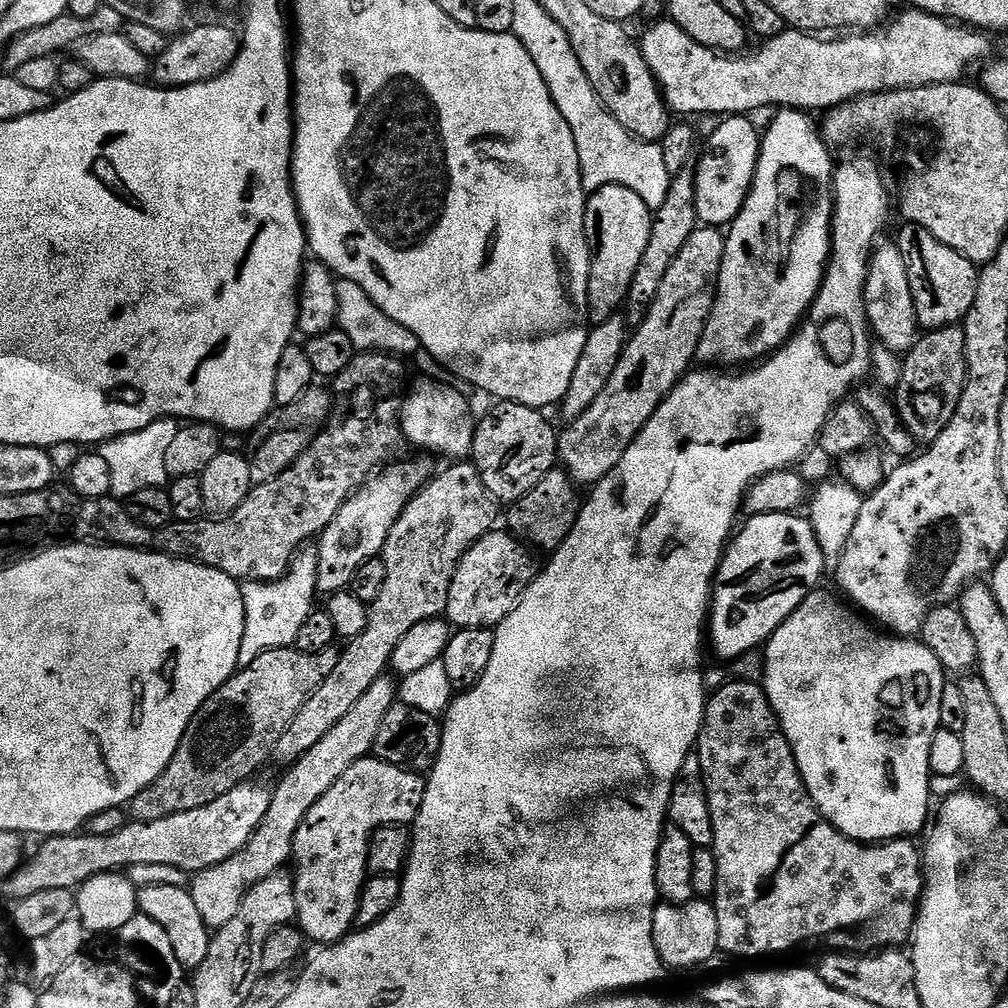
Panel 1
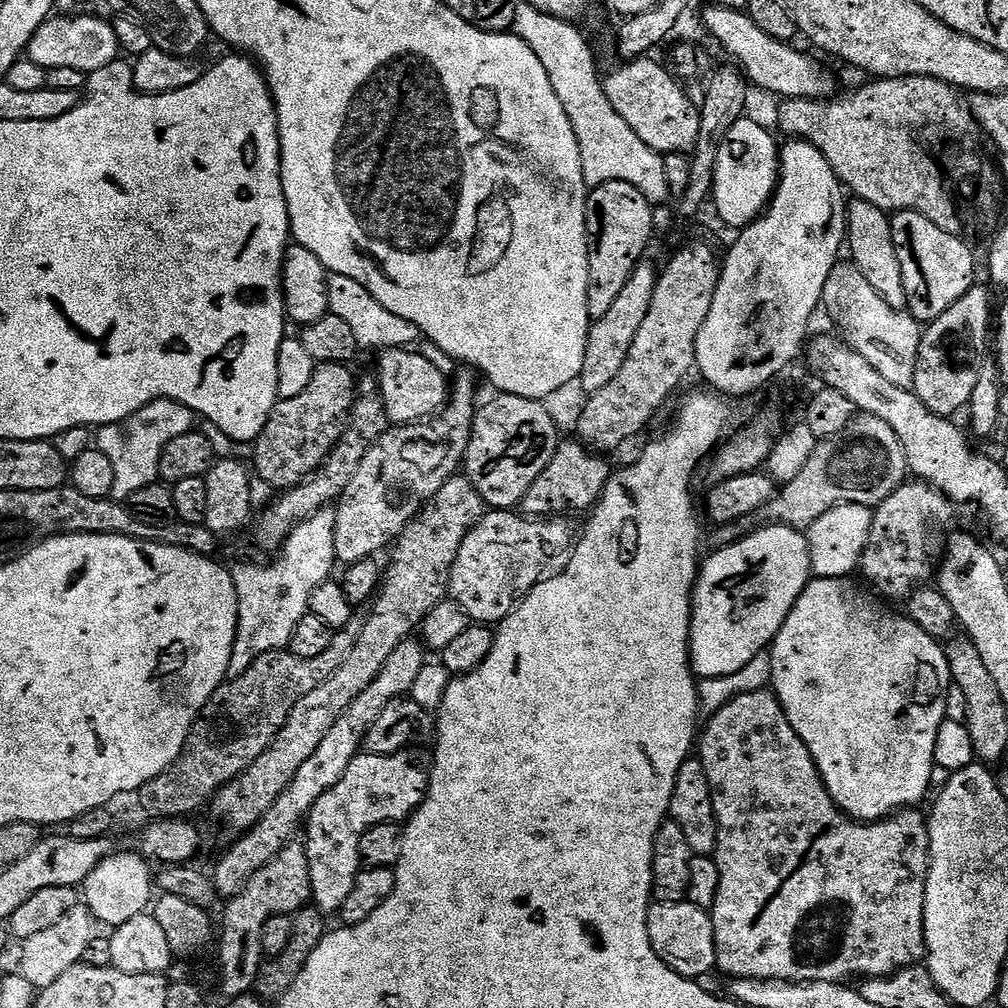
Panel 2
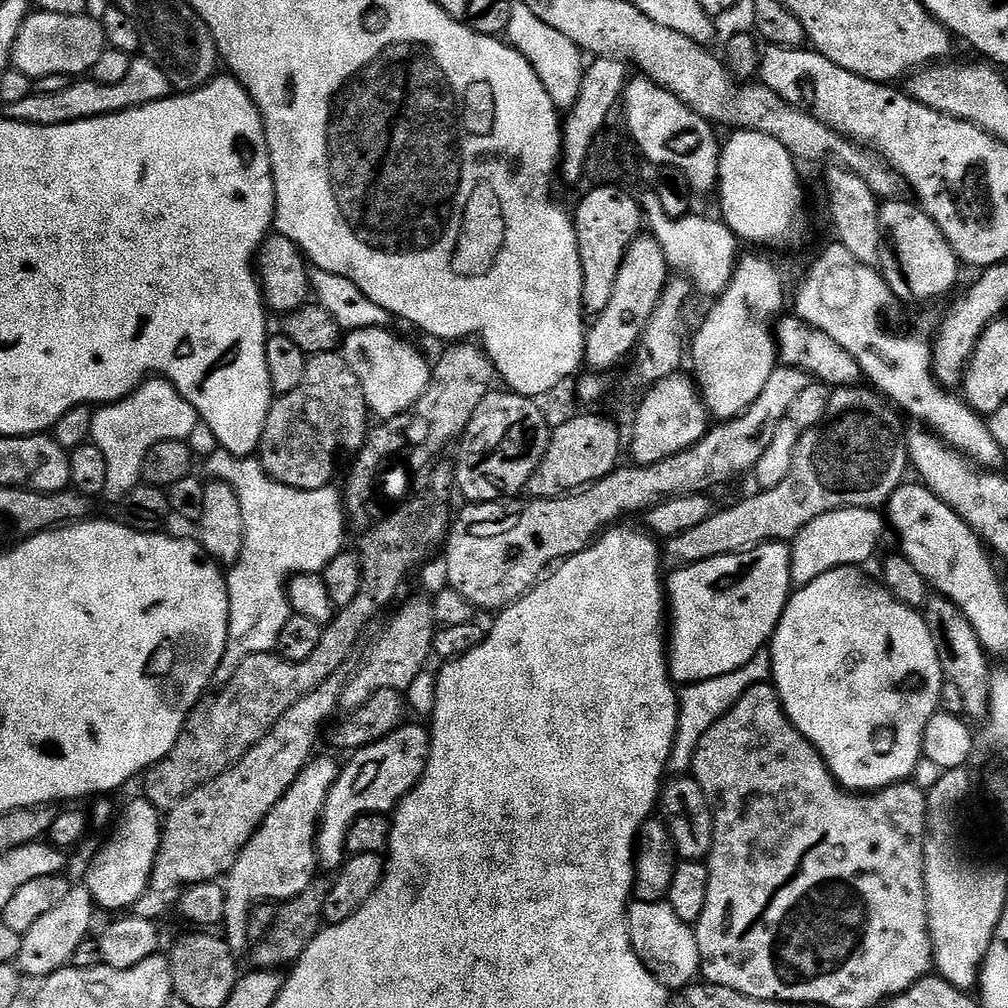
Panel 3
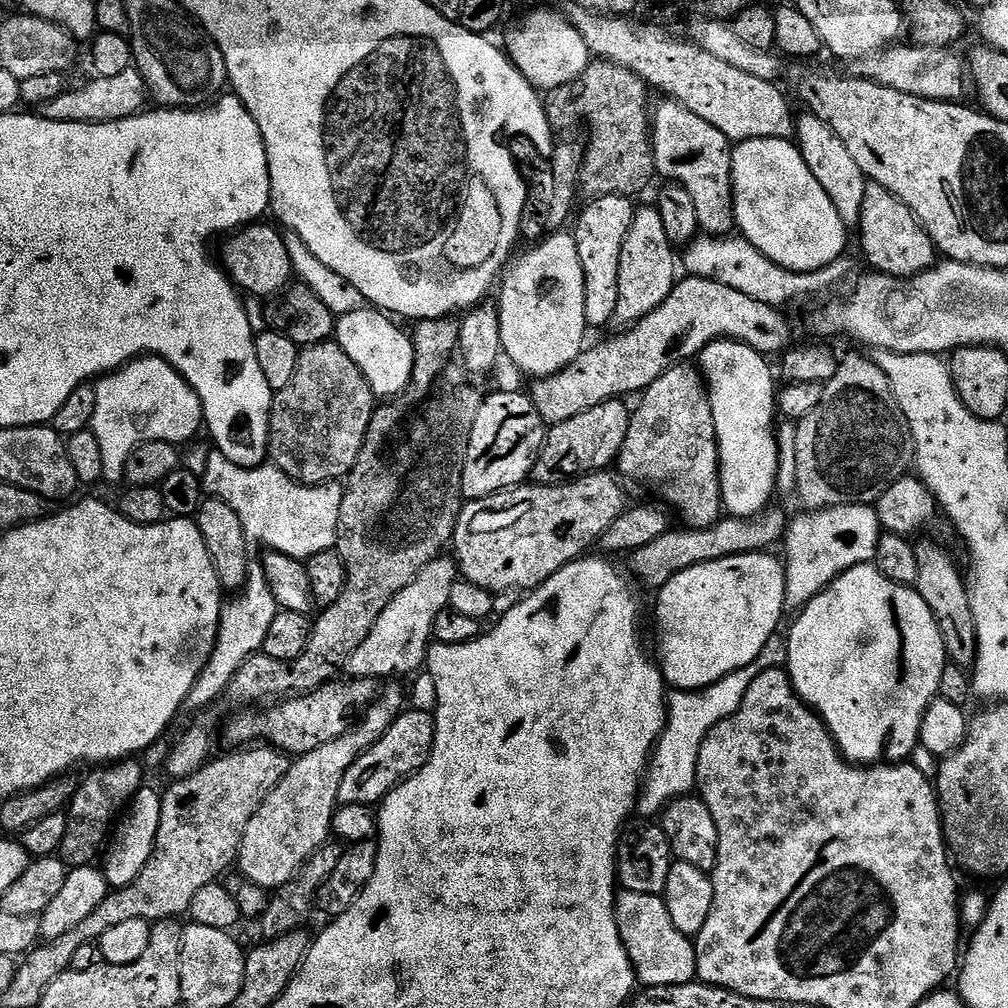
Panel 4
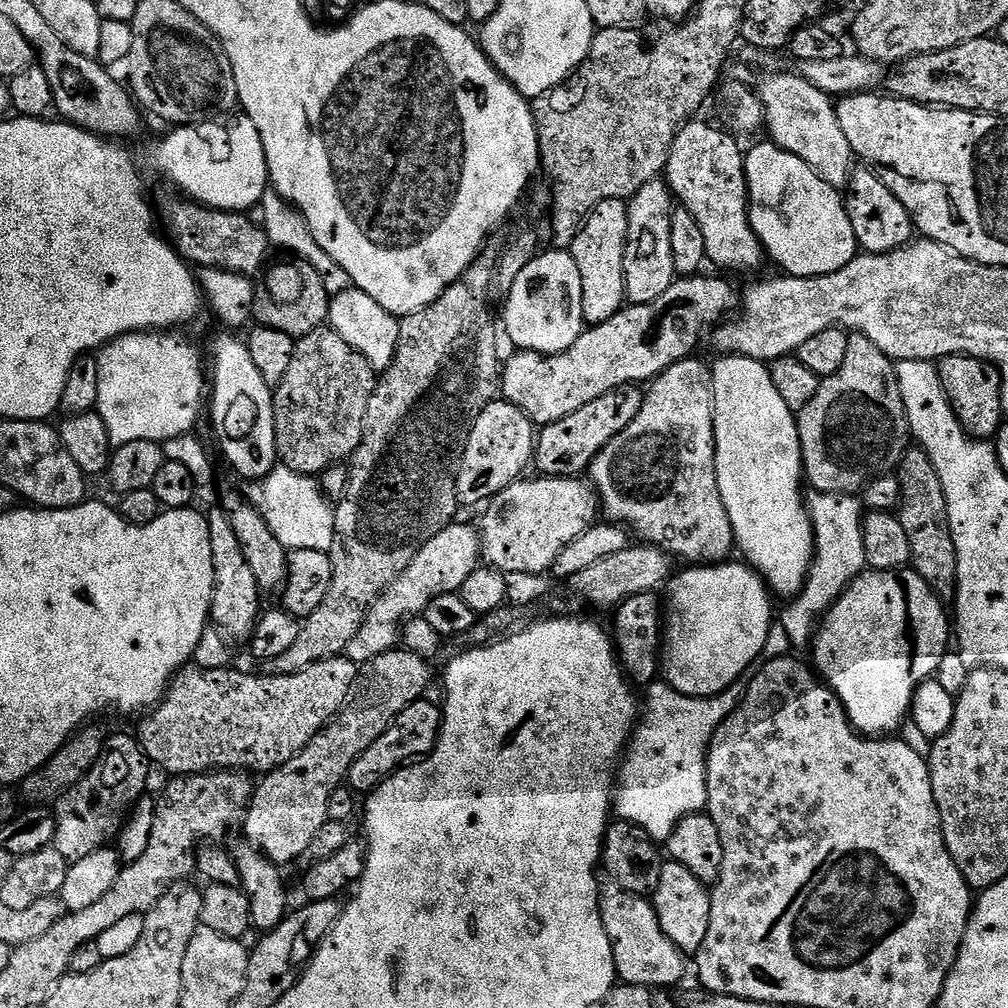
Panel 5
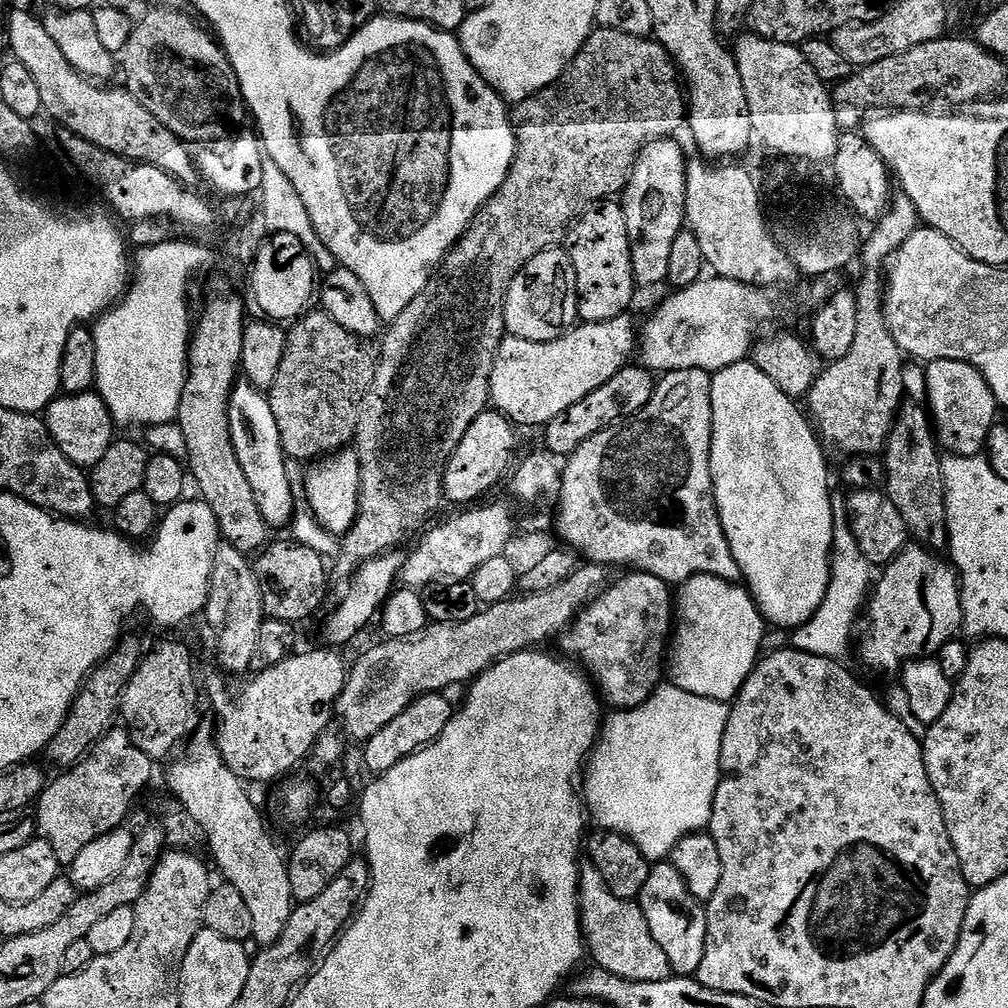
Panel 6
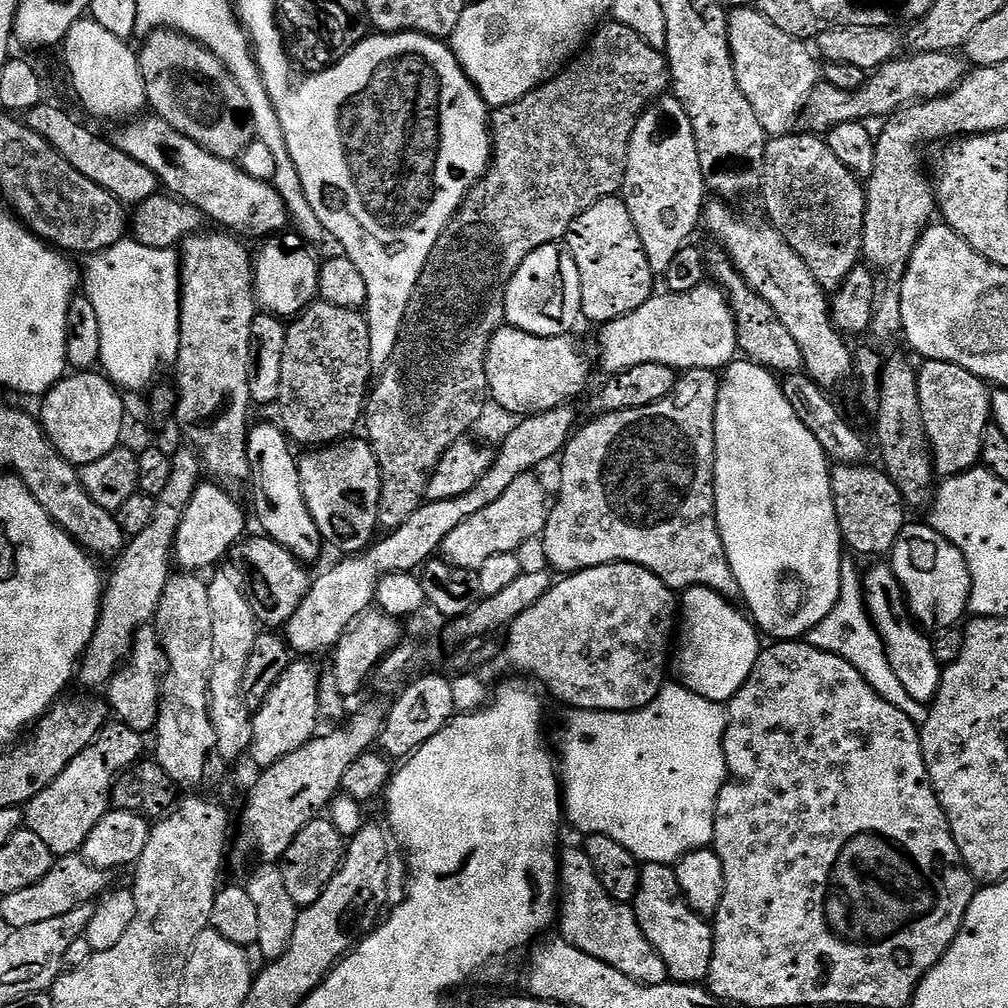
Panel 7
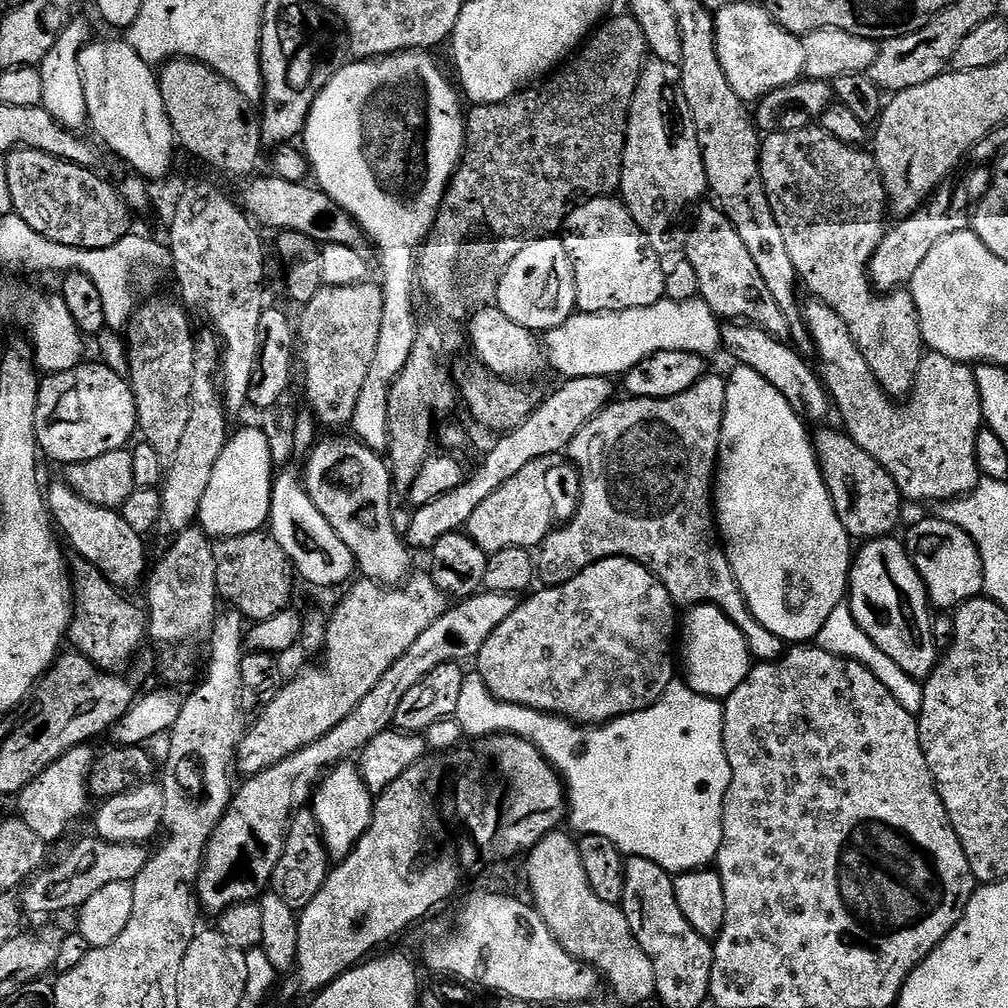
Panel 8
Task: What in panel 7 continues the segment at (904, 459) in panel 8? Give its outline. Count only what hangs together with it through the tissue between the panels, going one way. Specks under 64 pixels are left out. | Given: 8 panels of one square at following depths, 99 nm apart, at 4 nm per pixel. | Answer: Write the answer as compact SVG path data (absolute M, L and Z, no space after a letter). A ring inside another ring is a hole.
M712 198L705 203L703 227L717 240L728 260L742 274L742 278L778 314L782 326L794 338L798 350L802 350L804 372L819 388L833 390L854 372L854 352L848 349L849 341L836 331L832 322L830 296L825 288L810 274L810 266L794 254L794 250L782 238L771 223L755 224L740 212L735 212L731 203ZM924 360L921 365L918 368L918 398L933 465L944 478L968 472L980 464L982 430L986 430L992 420L989 385L957 364Z

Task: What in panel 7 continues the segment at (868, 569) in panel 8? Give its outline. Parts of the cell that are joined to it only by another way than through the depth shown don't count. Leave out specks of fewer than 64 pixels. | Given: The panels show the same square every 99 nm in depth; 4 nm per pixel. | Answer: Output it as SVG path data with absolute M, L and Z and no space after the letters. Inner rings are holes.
M876 562L869 572L863 573L864 602L868 605L868 614L876 633L882 638L890 666L896 668L898 682L902 685L903 695L921 702L930 702L936 696L938 669L941 667L932 644L927 640L925 629L916 623L908 609L908 600L904 597L894 570L887 563Z

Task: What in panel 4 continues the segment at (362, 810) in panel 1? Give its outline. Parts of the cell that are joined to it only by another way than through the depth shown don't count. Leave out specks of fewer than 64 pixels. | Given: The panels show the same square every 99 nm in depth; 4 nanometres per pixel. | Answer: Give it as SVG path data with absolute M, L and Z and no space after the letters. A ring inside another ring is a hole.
M415 710L401 712L390 726L390 730L386 730L386 734L382 734L382 738L378 738L378 742L374 742L374 746L370 750L366 750L366 754L362 754L362 758L358 758L358 762L354 762L354 766L350 766L350 770L346 770L346 778L342 778L340 804L379 805L384 797L388 796L403 780L407 780L409 776L422 770L422 766L426 766L426 762L434 750L435 733L436 718L433 713Z

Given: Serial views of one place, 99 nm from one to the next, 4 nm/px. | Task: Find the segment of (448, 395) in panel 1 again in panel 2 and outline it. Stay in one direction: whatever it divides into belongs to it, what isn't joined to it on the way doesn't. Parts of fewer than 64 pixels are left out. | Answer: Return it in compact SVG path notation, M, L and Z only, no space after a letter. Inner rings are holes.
M388 348L387 350L385 350L385 352L379 353L379 356L377 359L380 361L378 361L376 364L376 380L378 383L380 383L380 385L378 385L378 391L379 391L381 400L383 400L384 402L383 415L386 417L386 420L388 416L389 421L387 423L392 426L407 426L409 424L418 424L418 423L427 421L429 418L435 417L437 413L439 413L441 409L443 409L450 391L449 385L446 383L446 380L444 384L443 374L440 373L439 370L436 369L435 366L432 365L431 362L427 360L426 357L419 356L418 353L412 352L412 351L416 351L416 350L409 350L408 348Z

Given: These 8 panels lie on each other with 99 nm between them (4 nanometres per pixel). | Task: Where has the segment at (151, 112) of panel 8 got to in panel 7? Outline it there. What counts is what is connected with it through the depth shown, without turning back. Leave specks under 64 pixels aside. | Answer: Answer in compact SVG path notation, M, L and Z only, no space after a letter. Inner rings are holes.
M85 18L79 20L74 26L70 26L70 30L66 34L64 43L62 45L62 51L64 51L64 64L68 67L68 76L72 79L72 88L76 91L76 96L80 99L80 104L89 112L92 116L97 116L100 120L120 120L116 122L124 122L129 118L136 118L141 115L148 108L148 99L146 98L146 86L142 82L142 72L140 70L140 57L135 47L126 42L122 38L114 38L114 34L110 34L108 30L103 29L102 26L98 26L98 22L91 18Z

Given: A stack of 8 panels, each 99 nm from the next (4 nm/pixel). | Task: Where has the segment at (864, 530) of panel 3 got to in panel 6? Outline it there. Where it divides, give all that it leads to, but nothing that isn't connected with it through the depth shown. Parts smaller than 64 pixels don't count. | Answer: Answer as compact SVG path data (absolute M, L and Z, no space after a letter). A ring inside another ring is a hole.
M837 523L832 539L832 573L822 606L801 628L791 633L791 647L806 654L818 654L822 658L843 661L848 647L853 647L852 631L856 628L856 619L861 619L865 611L870 589L874 584L874 568L869 564L866 554L858 546L851 527L847 523Z

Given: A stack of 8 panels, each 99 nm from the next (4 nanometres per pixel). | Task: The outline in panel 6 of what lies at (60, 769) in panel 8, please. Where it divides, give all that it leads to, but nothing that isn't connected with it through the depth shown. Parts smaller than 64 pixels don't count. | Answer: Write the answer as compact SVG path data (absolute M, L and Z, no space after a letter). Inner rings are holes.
M117 726L111 732L107 732L80 763L61 771L57 775L60 776L57 780L49 779L45 783L44 793L34 805L36 827L39 839L50 842L50 846L54 846L54 854L58 854L58 862L61 866L71 866L74 858L82 854L82 849L90 846L94 838L102 838L102 834L112 832L125 823L124 819L127 818L132 803L139 798L140 791L152 780L152 768L154 768L154 761L146 754L142 754L138 746L134 746L134 742L123 727Z

